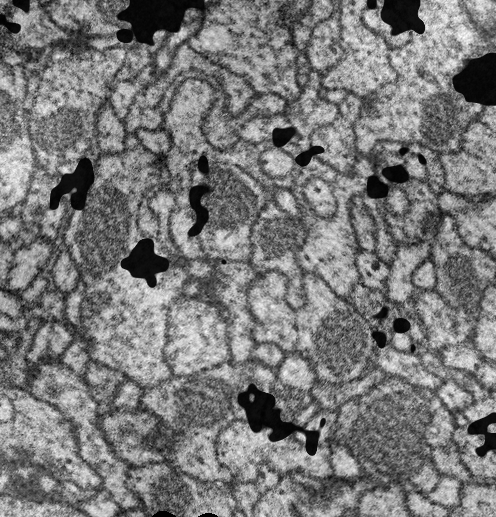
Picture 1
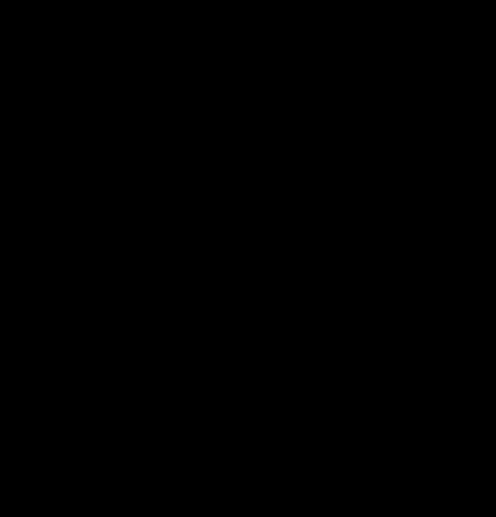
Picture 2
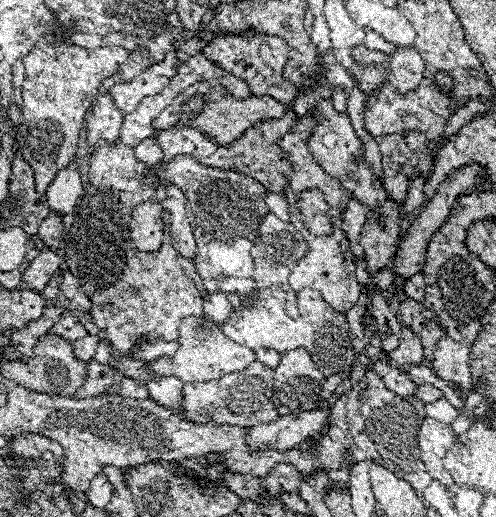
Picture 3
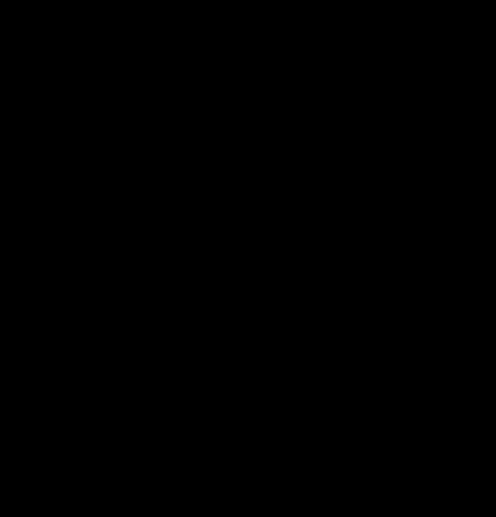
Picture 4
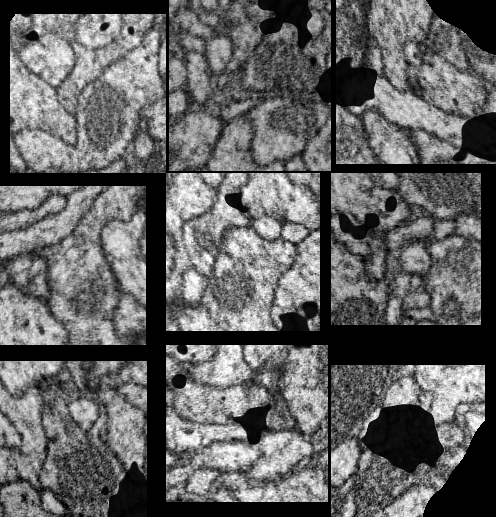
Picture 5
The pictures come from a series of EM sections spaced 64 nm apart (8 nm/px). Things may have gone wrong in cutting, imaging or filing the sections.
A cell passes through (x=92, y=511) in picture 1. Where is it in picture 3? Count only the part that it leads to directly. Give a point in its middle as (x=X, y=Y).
(x=100, y=493)

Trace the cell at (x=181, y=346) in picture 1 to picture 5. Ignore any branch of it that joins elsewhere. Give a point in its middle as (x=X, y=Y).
(x=348, y=190)

